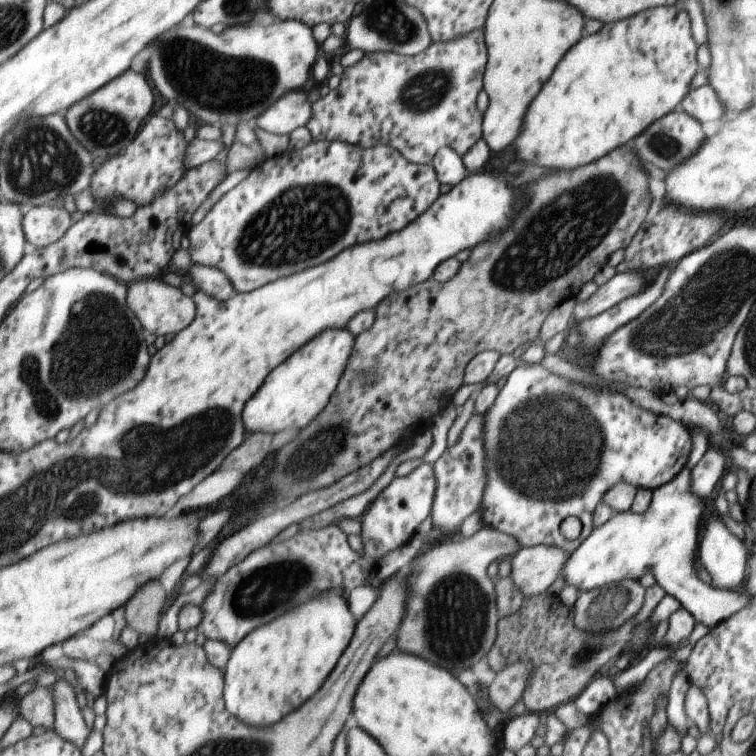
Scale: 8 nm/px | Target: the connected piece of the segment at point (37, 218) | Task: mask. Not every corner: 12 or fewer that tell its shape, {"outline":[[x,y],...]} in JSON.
{"outline":[[59,203],[25,215],[27,240],[46,248],[75,226]]}

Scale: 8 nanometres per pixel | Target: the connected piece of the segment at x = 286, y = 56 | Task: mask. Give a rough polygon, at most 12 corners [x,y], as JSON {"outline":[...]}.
{"outline":[[298,20],[178,26],[146,50],[172,106],[253,124],[306,84]]}

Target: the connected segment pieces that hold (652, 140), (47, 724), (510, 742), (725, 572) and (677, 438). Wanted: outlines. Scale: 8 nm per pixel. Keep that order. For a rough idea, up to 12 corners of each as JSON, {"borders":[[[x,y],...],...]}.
{"borders":[[[681,108],[634,140],[642,163],[668,172],[707,138]],[[35,688],[20,701],[34,727],[55,729],[55,697]],[[526,713],[508,720],[501,746],[514,752],[529,744],[540,716]],[[720,515],[703,528],[699,565],[712,587],[746,585],[749,549]],[[512,370],[484,413],[484,527],[572,555],[615,485],[690,432],[618,391]]]}

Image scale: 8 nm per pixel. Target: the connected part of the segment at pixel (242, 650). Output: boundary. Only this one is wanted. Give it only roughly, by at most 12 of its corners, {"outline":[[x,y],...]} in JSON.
{"outline":[[342,590],[232,648],[226,706],[272,726],[312,698],[354,634]]}

